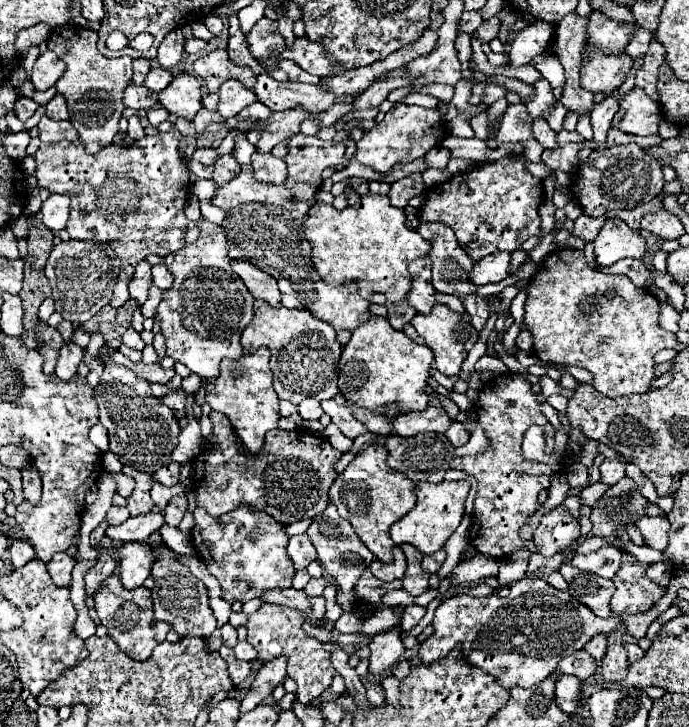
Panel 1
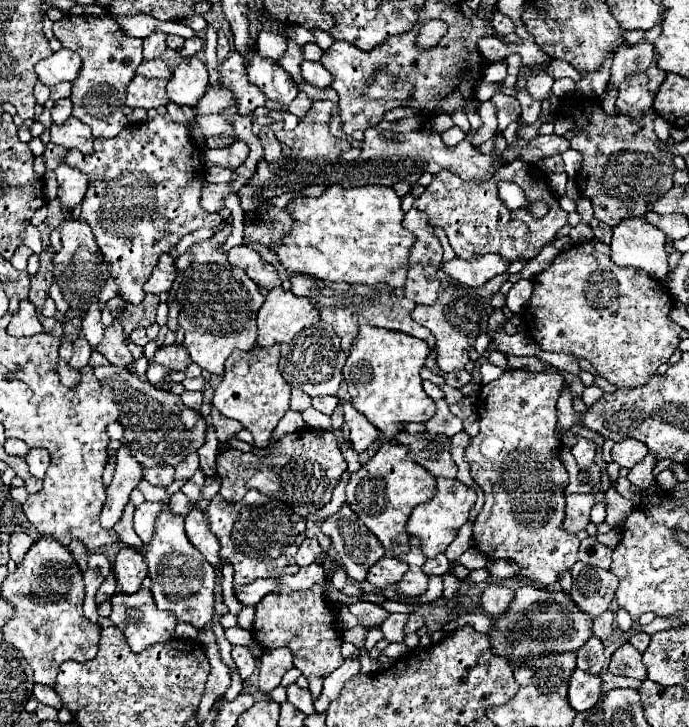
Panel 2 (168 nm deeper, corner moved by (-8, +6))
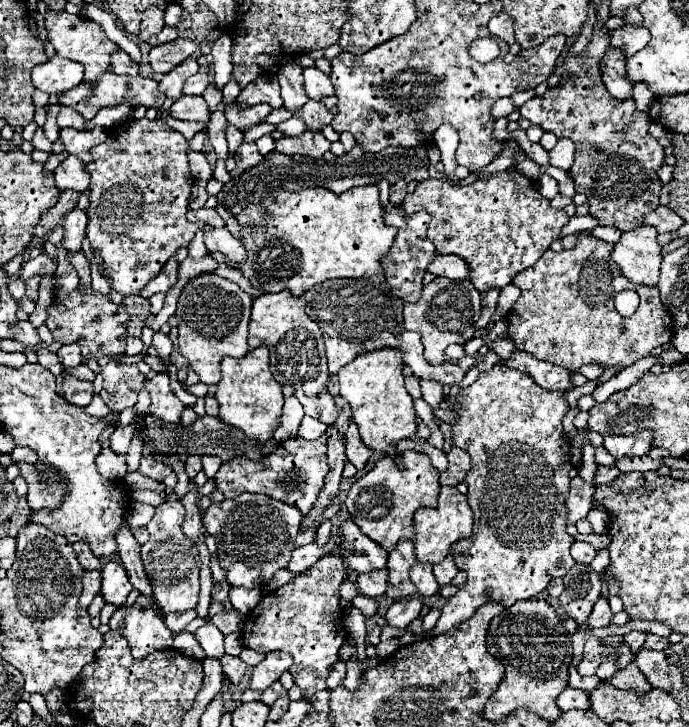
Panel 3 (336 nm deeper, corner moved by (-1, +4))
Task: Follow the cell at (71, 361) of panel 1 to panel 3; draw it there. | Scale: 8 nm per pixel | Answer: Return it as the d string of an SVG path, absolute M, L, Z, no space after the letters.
M67 344L67 346L61 346L61 350L57 352L59 356L59 362L65 366L65 368L75 368L81 364L83 356L81 356L81 348L77 348L77 344Z

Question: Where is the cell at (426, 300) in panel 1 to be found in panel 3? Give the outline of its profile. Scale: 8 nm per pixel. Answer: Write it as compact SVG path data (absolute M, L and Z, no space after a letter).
M389 204L385 208L385 224L395 226L399 232L395 236L389 256L385 256L385 260L383 260L383 268L385 268L385 278L387 278L393 294L397 298L401 298L403 302L417 302L421 298L423 276L427 272L429 262L433 262L433 258L437 256L437 250L433 248L431 240L427 238L429 220L431 220L431 216L427 212L407 214L399 206L393 206L393 204Z

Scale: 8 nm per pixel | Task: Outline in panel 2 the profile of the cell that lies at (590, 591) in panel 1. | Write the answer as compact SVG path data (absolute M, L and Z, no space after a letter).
M576 562L572 566L572 578L574 584L568 594L580 606L580 610L590 614L592 618L608 610L618 586L618 578L610 570Z

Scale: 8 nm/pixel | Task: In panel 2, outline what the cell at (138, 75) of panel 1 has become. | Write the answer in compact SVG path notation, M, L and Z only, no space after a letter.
M154 30L150 36L144 38L144 58L158 58L166 50L166 34Z

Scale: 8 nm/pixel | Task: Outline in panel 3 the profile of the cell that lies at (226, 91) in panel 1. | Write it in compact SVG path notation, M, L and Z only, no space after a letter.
M181 96L171 106L171 116L177 120L191 120L207 124L207 102L203 96Z

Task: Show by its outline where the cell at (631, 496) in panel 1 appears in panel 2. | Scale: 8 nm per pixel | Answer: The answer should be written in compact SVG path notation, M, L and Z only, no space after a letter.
M646 454L646 458L644 458L642 462L638 462L638 464L630 470L628 480L630 480L632 484L638 484L640 488L652 486L652 484L654 484L654 474L652 474L652 470L654 470L656 462L658 462L658 460L652 458L652 454Z

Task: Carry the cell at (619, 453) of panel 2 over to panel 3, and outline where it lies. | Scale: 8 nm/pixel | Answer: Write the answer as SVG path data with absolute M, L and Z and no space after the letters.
M639 432L639 434L633 434L633 436L605 436L605 450L615 458L615 460L621 460L625 456L643 456L649 452L649 438L651 434L649 432Z

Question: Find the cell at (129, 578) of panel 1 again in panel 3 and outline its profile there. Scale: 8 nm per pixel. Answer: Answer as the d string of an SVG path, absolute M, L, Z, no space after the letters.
M107 562L101 568L103 574L103 588L101 588L101 596L105 598L105 602L115 604L115 606L123 606L129 592L133 590L129 576L123 568L123 564L119 562Z

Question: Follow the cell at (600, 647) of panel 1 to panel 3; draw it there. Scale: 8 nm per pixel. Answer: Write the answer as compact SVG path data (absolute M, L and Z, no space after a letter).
M601 598L595 604L595 608L593 608L593 612L591 612L589 620L587 620L587 626L589 628L603 628L603 626L607 626L611 622L611 618L613 618L613 614L609 610L609 602L607 602L607 598Z

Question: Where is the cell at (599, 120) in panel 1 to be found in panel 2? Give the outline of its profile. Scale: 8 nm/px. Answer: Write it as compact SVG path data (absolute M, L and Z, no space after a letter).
M648 40L638 42L638 44L624 42L624 46L620 46L620 50L616 50L616 54L614 54L610 86L616 88L628 74L646 72L646 68L652 64L652 60L654 60L654 48Z

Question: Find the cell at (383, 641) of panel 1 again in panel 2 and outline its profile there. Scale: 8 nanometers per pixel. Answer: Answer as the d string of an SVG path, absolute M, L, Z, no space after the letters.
M390 614L390 618L380 626L384 632L384 638L388 642L402 642L402 628L408 622L408 614Z

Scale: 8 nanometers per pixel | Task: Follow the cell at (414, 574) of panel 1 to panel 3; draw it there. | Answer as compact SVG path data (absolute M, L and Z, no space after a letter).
M399 540L397 548L389 552L389 590L385 592L391 600L403 600L417 596L417 588L409 578L409 570L415 564L415 548L411 540Z

